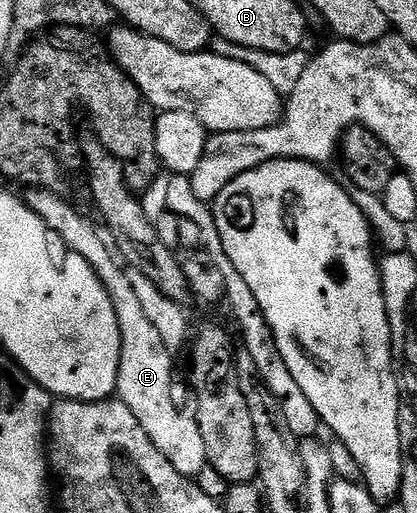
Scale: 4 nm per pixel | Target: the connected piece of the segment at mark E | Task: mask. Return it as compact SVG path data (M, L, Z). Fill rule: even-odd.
M32 189L27 194L28 208L38 213L38 217L42 217L42 221L46 221L46 225L54 229L58 237L62 237L62 241L71 251L78 253L78 257L82 257L92 266L94 273L110 293L110 301L118 317L118 329L122 337L120 368L116 382L116 395L120 402L128 406L134 417L138 417L138 425L146 429L146 437L150 437L154 445L158 445L166 461L170 461L170 465L174 465L178 473L189 477L199 476L208 462L206 445L202 445L202 433L195 418L191 414L180 415L175 401L172 400L173 352L166 349L158 329L154 329L154 321L146 317L146 309L142 309L142 305L138 302L125 268L118 262L113 248L106 242L103 234L100 236L96 232L95 225L90 220L83 219L70 204L56 195L58 193L50 189Z

